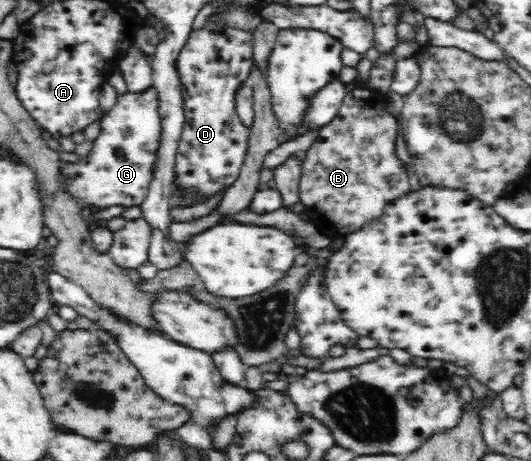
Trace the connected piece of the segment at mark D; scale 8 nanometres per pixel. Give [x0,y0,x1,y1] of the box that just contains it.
[174,22,253,203]

